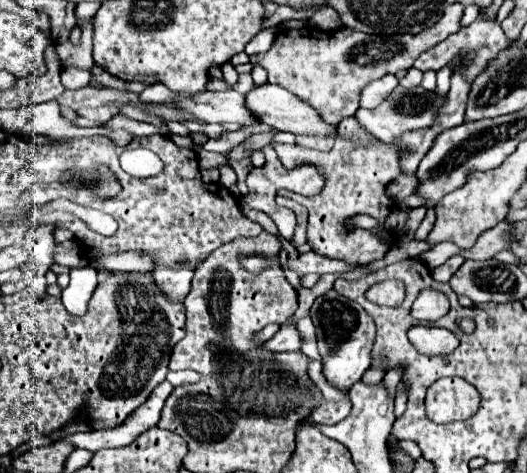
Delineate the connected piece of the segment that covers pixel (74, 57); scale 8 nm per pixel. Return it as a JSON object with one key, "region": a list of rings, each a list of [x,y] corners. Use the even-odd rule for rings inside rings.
{"region":[[[92,19],[82,21],[82,37],[78,45],[62,45],[56,47],[56,53],[60,57],[62,67],[74,65],[80,69],[92,69],[94,67],[94,59],[92,59]]]}

